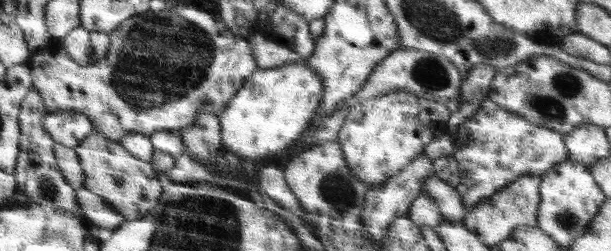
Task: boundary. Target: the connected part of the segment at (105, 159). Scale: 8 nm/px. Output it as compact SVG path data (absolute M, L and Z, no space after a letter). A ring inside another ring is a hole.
M96 131L85 137L74 151L86 174L84 187L96 195L102 195L126 222L141 218L158 205L156 201L164 192L164 187L150 162L134 158L118 142Z

